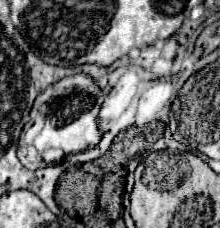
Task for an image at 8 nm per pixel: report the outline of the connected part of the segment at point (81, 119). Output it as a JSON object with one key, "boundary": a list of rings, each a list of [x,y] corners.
{"boundary":[[[74,74],[58,80],[50,88],[38,94],[32,106],[32,124],[24,126],[18,142],[18,160],[28,170],[42,168],[40,154],[48,148],[60,148],[64,154],[78,154],[98,146],[102,130],[98,122],[100,108],[104,104],[104,92],[88,74]]]}

